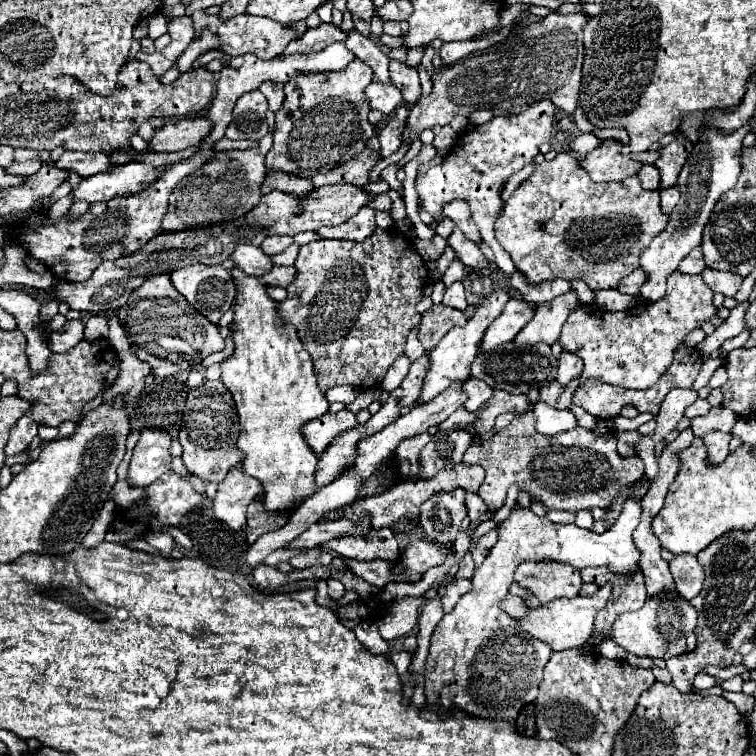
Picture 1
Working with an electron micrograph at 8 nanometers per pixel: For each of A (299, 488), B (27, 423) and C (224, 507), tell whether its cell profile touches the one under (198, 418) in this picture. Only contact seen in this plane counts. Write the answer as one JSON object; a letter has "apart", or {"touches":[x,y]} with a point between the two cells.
{"A":{"touches":[238,421]},"B":"apart","C":{"touches":[227,473]}}

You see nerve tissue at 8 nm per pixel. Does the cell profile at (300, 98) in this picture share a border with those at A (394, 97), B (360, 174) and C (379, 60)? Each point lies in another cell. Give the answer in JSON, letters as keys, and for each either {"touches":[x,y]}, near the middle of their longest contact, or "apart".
{"A":{"touches":[366,96]},"B":{"touches":[340,163]},"C":{"touches":[367,65]}}

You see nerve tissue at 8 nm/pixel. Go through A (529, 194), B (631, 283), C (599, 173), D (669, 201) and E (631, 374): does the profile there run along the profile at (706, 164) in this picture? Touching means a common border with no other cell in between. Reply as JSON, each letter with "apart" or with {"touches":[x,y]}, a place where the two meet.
{"A":{"touches":[651,240]},"B":{"touches":[643,282]},"C":"apart","D":{"touches":[677,200]},"E":{"touches":[663,294]}}

